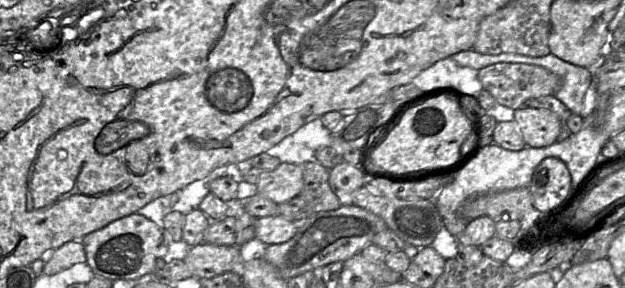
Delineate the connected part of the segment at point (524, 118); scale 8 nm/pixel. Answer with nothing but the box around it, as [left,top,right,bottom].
[514,106,561,148]

